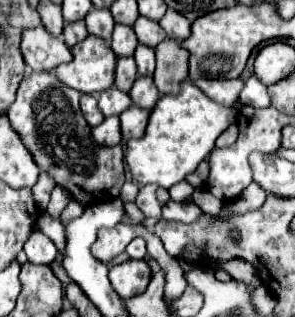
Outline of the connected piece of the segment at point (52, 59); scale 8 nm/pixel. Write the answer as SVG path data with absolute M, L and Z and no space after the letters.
M42 25L22 33L22 55L32 71L52 71L72 61L72 53L60 37L48 33Z

